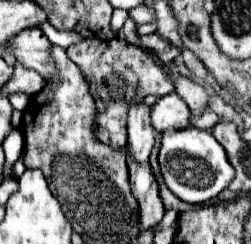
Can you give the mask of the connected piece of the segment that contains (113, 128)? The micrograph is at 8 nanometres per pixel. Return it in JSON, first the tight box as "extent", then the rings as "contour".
{"extent":[67,38,175,148],"contour":[[[85,38],[81,44],[69,46],[67,56],[83,70],[93,98],[97,100],[97,138],[101,142],[109,142],[113,148],[121,148],[125,144],[123,130],[127,130],[127,112],[131,104],[143,102],[147,96],[167,96],[175,90],[173,78],[153,60],[153,56],[133,44],[123,42],[121,38]]]}

